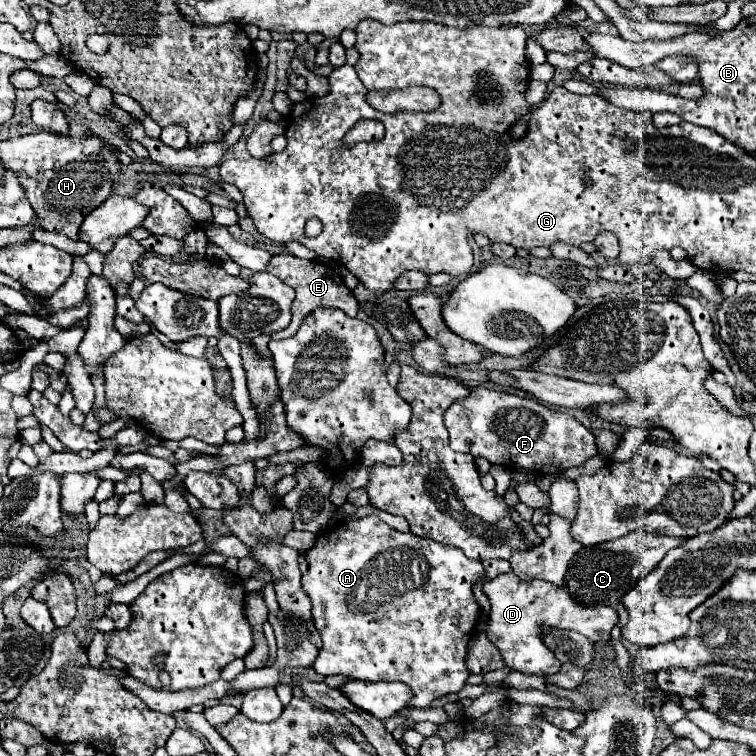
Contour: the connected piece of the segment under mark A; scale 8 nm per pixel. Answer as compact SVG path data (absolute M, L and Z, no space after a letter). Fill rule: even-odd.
M365 516L361 520L339 522L335 528L325 530L323 534L319 534L315 546L305 552L305 560L309 564L309 570L303 574L303 590L307 592L307 596L313 602L315 626L323 636L323 650L319 652L313 664L313 669L317 673L324 677L344 674L370 682L403 682L413 692L413 700L411 700L413 708L427 708L427 706L431 706L433 700L447 696L447 694L455 694L465 686L465 680L469 676L469 670L465 666L465 656L467 656L467 646L469 646L469 640L473 636L475 620L477 620L477 614L479 614L479 604L473 598L473 584L483 574L483 564L479 560L467 558L455 546L439 544L431 538L419 538L411 532L407 532L407 534L397 532L397 530L389 528L385 522L381 522L377 516Z

